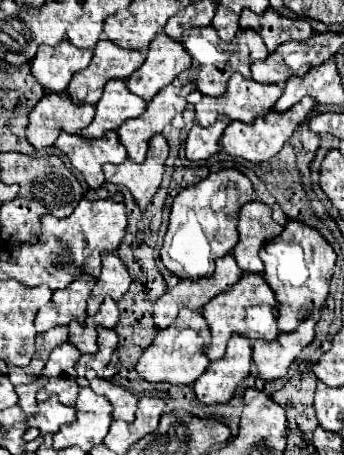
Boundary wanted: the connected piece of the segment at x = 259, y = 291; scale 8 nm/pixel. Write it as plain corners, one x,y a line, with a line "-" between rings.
244,273
236,285
232,285
228,291
220,293
208,305
202,307
202,315
208,321
208,329
212,333
210,345
204,347
206,357
210,361
220,359
232,335
240,335
246,339
264,339
264,341
276,339
280,333
278,323
276,323
276,305
278,301
274,301
274,293
266,285
266,281
262,281
262,275

